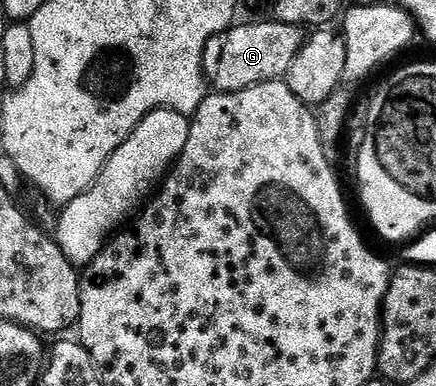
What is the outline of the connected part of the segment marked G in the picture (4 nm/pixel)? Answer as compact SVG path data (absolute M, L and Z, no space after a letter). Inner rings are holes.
M274 20L266 21L247 22L244 26L235 24L224 38L212 38L203 53L203 77L207 79L212 91L232 94L259 82L286 79L289 64L293 64L293 56L303 46L304 27L281 24Z

